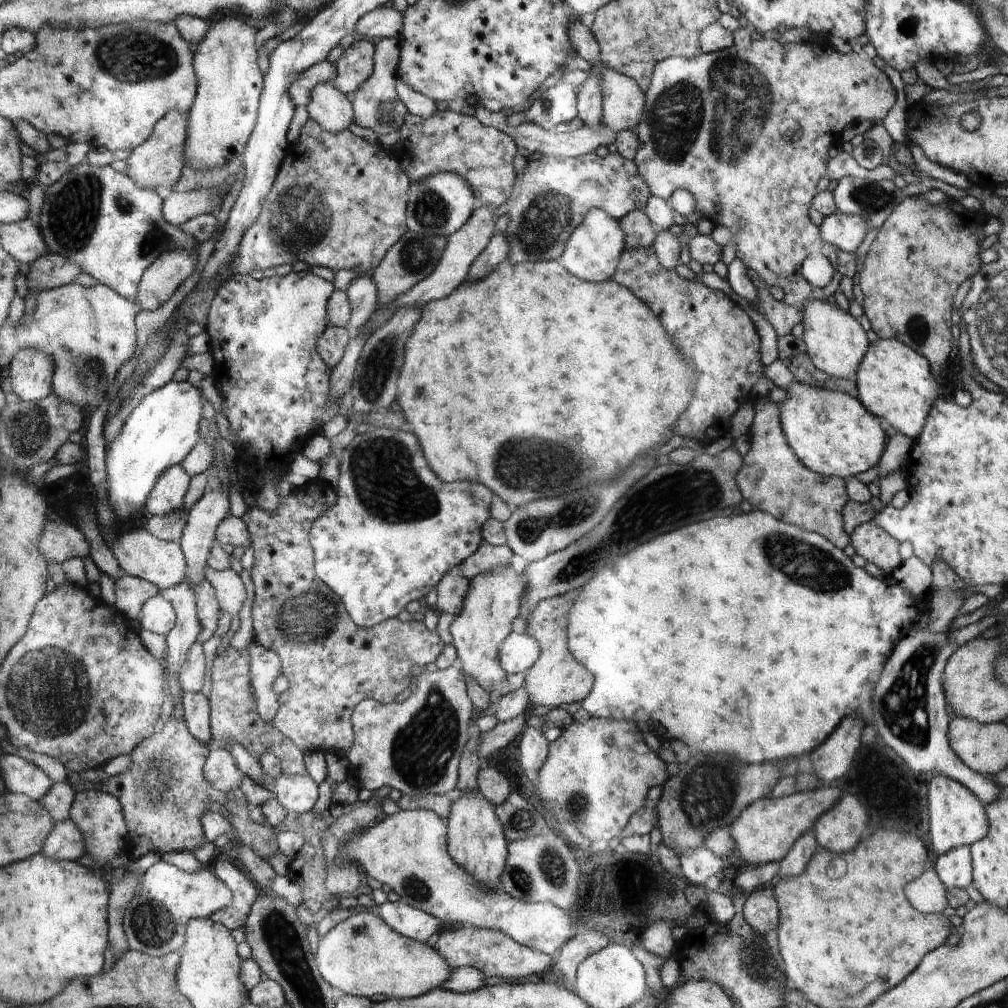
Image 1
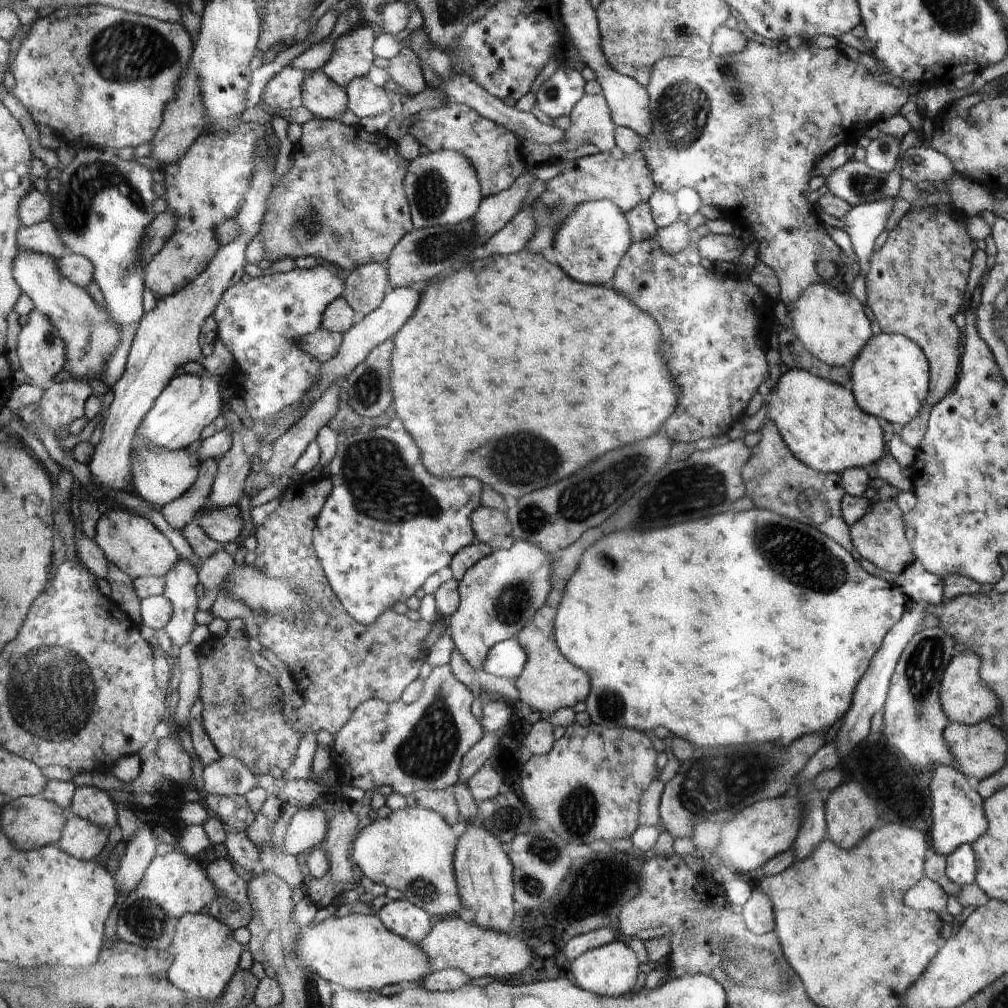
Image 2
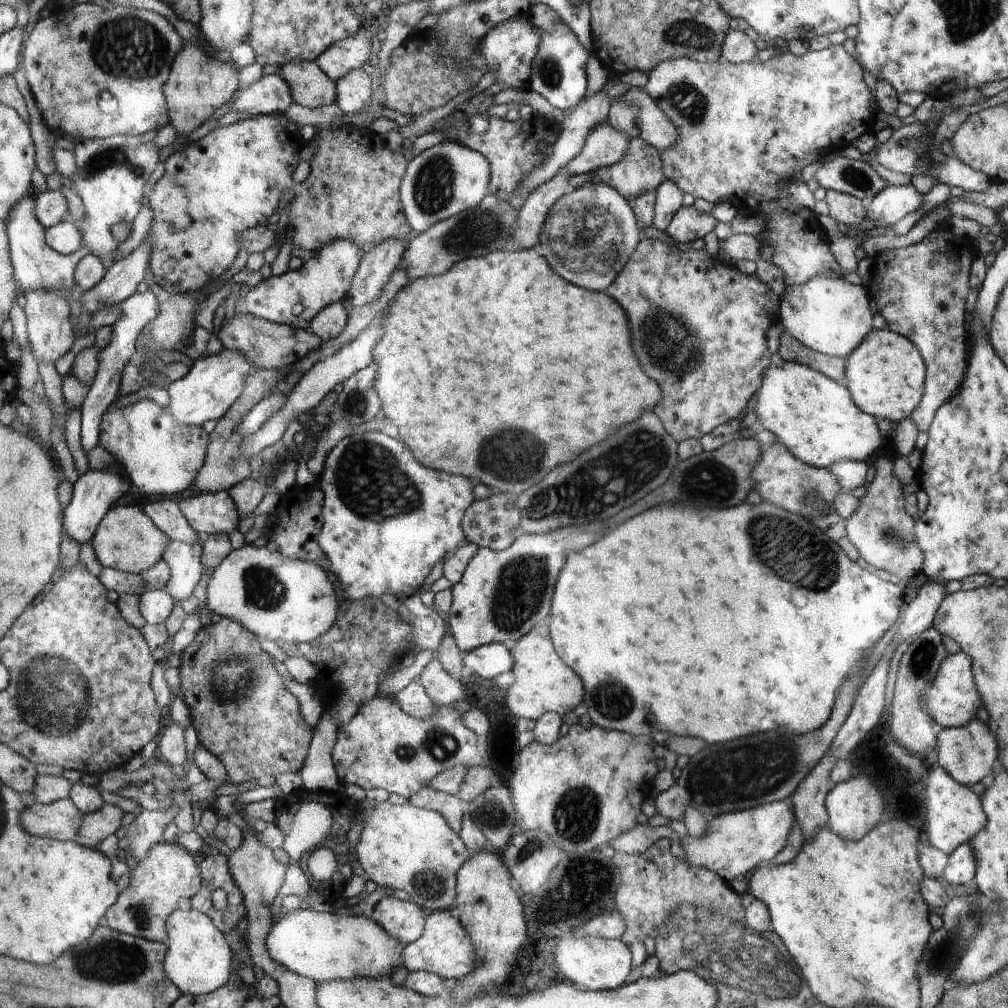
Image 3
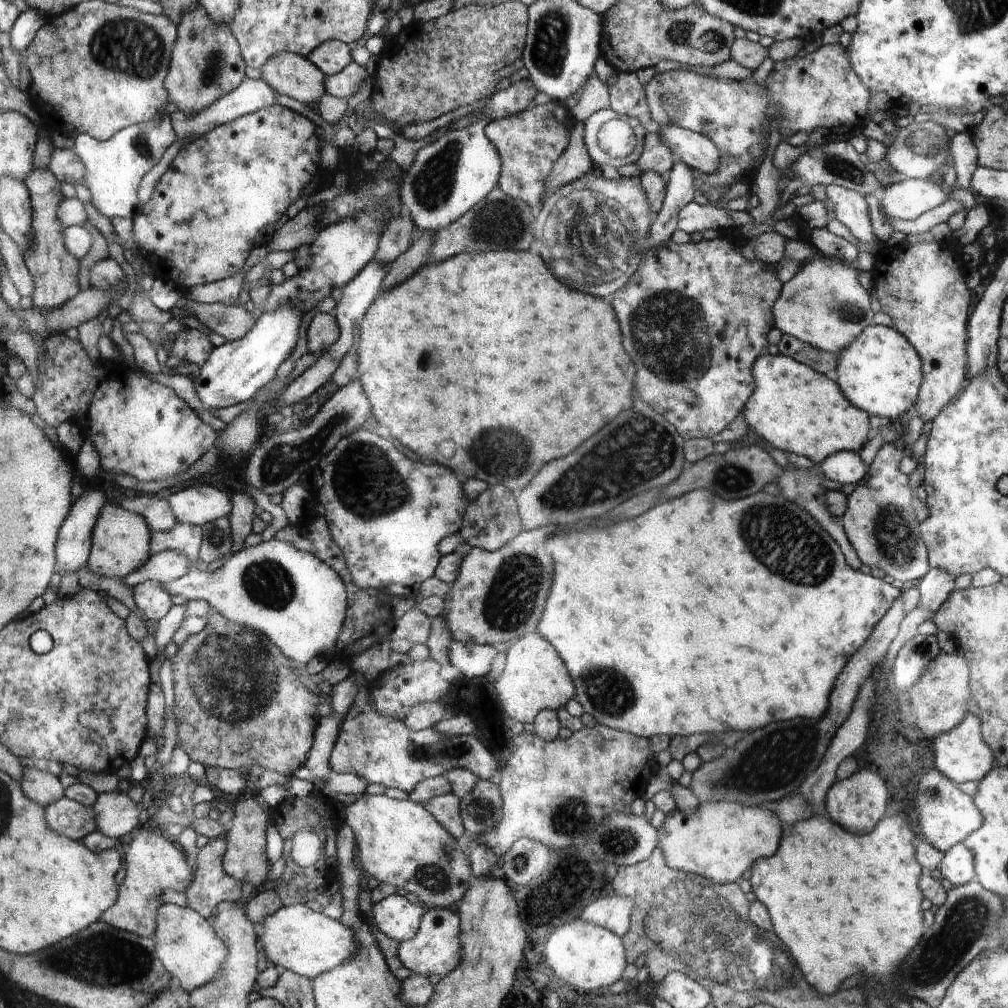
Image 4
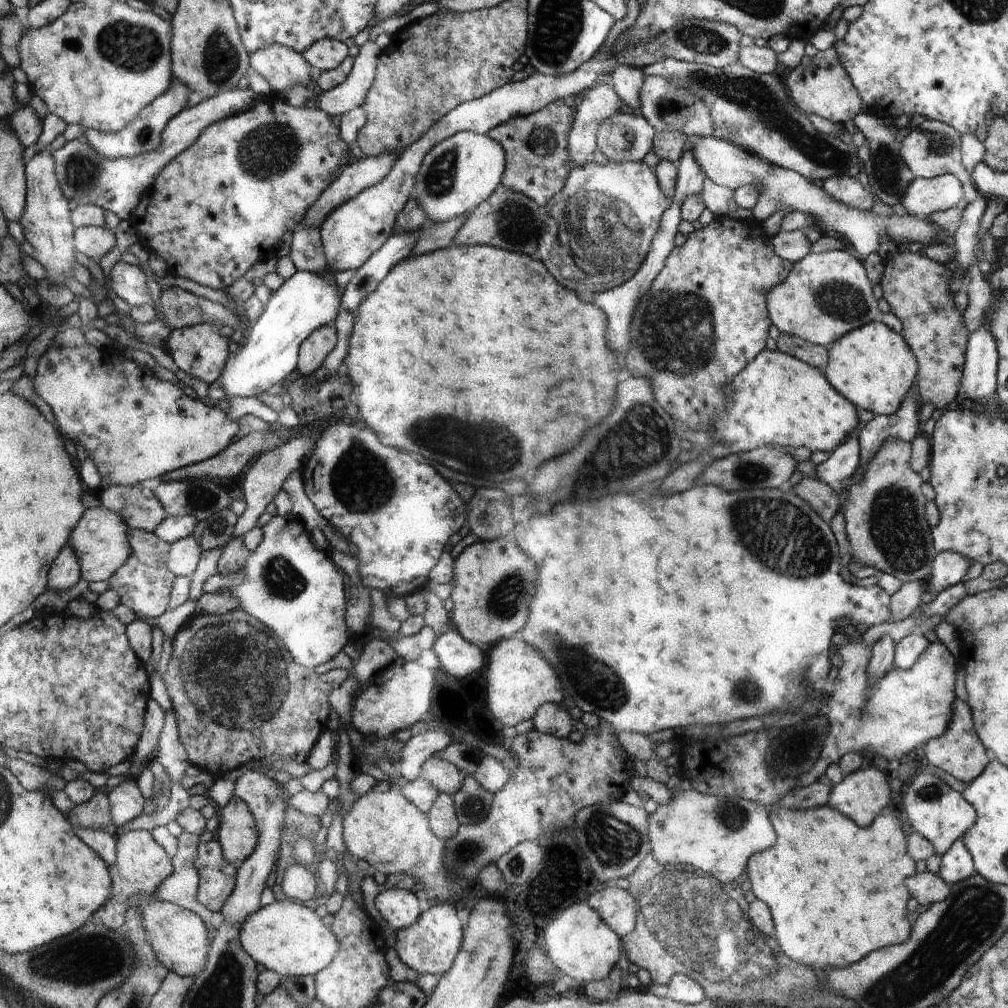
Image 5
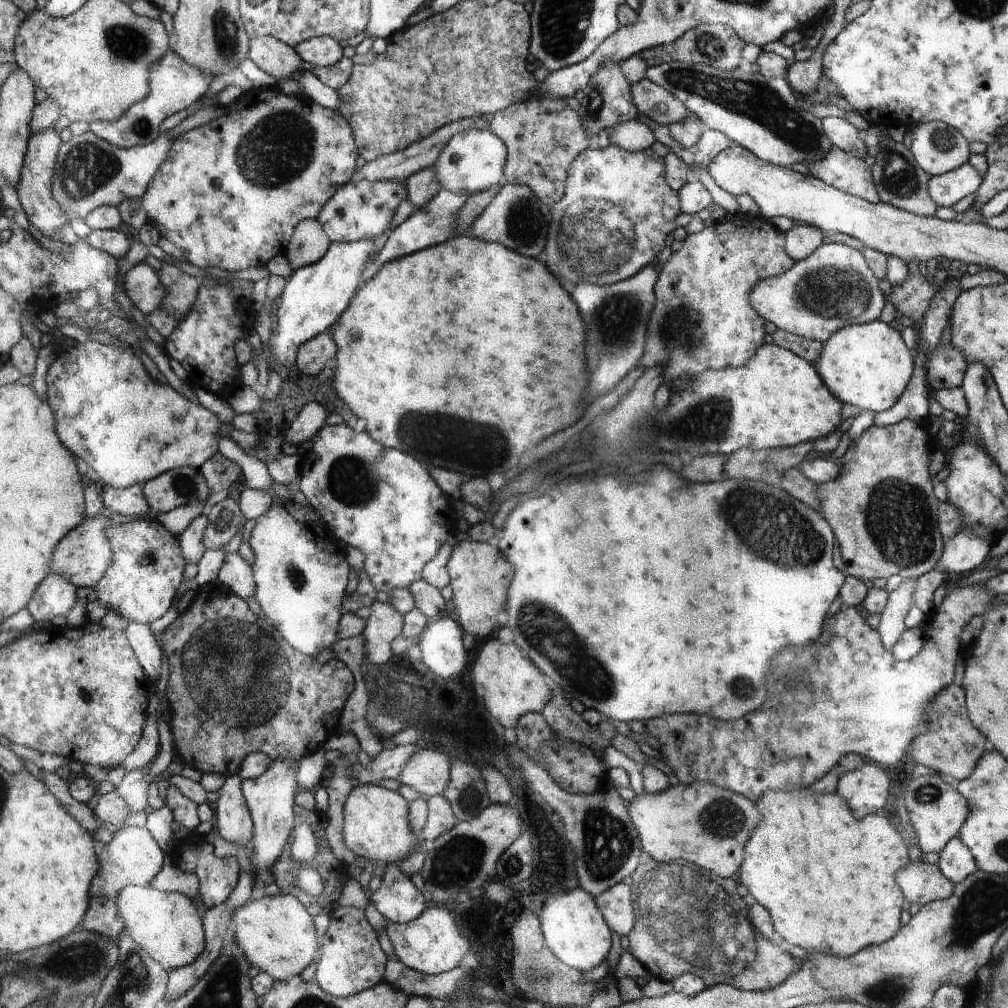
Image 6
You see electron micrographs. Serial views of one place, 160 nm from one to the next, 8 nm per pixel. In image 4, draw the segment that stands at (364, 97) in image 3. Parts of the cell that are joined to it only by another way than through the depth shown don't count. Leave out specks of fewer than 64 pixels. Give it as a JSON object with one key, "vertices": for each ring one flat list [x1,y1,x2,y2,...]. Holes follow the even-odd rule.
{"vertices":[[350,61,340,72,325,78,325,90,338,98,348,98,356,93,369,73,365,67]]}

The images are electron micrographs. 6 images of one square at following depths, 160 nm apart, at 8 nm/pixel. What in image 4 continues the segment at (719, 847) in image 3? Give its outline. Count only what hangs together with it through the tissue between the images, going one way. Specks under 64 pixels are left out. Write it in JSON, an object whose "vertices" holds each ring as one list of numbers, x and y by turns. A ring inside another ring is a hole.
{"vertices":[[730,801,699,802,693,813,686,814,676,808,674,812,665,816,664,823,657,828,658,845,662,847,667,865,672,870,694,873,715,883,734,883,746,870,751,870,754,860,776,854,782,834,778,818,779,815,775,812,758,806,744,806]]}

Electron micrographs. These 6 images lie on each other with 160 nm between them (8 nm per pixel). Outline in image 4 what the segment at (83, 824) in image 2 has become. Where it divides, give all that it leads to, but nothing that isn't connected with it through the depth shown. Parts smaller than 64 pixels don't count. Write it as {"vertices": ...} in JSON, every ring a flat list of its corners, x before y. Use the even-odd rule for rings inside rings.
{"vertices":[[114,791,100,793,95,802,95,817,98,819,98,831,113,839,122,840,122,836,134,832,138,826,137,804,125,792]]}

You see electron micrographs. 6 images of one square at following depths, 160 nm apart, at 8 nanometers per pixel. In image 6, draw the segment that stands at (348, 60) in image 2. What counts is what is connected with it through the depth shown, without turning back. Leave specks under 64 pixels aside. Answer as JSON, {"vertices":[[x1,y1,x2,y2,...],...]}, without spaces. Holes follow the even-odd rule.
{"vertices":[[328,35,312,37,294,47,303,62,310,62,314,67,335,65,343,56,343,48,338,41]]}

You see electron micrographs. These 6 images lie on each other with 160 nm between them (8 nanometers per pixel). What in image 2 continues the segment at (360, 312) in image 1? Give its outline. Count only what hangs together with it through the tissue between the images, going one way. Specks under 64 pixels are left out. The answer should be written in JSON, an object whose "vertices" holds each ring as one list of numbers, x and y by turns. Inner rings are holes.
{"vertices":[[369,262,346,274,346,292,343,297,355,312,367,315,380,306,388,282,386,265]]}

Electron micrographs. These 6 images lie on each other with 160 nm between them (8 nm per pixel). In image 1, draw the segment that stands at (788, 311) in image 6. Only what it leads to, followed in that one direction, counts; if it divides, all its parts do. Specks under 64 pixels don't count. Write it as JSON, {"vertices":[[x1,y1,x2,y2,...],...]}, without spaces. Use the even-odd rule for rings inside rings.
{"vertices":[[811,300,805,308,801,322,804,326,803,341,813,365,834,378,846,378,857,372,870,342,866,331,855,316,840,309,836,303]]}

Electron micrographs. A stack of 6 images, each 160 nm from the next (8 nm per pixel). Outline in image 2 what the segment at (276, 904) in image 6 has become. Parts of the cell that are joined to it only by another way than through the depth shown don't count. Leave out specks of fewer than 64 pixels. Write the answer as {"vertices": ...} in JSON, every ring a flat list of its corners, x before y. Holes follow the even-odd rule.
{"vertices":[[350,913,343,917,332,915,324,920,317,920,317,923,310,923,300,934,298,958,334,986,340,985,352,990,362,989,364,992,379,991,388,984,416,984,431,972,430,959,426,952,415,943,388,930,375,914]]}

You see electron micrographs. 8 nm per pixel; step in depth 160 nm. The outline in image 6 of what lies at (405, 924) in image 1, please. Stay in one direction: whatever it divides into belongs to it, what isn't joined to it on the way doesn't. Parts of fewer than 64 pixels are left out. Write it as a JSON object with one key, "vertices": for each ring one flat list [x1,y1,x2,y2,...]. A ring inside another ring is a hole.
{"vertices":[[397,863,386,864,373,887,371,903,386,922,408,924,424,912,426,902,411,877,399,870]]}

